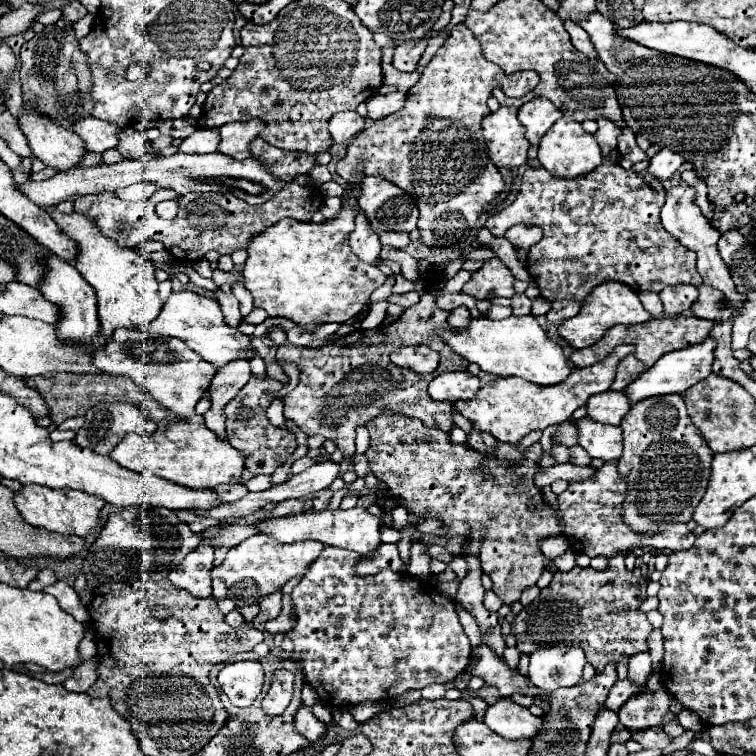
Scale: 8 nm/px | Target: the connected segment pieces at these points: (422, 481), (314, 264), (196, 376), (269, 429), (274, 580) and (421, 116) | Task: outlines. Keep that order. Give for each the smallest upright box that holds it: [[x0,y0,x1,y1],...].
[[366,410,560,604],[244,206,386,330],[94,330,218,420],[226,376,296,476],[212,533,324,606],[336,24,506,246]]

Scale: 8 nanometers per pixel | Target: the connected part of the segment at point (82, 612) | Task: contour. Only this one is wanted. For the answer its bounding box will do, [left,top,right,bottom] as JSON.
[44,580,90,624]

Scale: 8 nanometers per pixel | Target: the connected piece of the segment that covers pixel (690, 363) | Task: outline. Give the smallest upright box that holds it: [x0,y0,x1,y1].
[626,338,716,402]

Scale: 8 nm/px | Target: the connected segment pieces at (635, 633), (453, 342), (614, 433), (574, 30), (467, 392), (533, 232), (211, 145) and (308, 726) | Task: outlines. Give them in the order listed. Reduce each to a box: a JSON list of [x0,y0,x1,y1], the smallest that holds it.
[[512,554,652,674],[436,316,570,386],[574,418,622,462],[564,20,596,58],[428,372,480,402],[506,226,543,252],[180,130,220,154],[294,706,328,742]]

